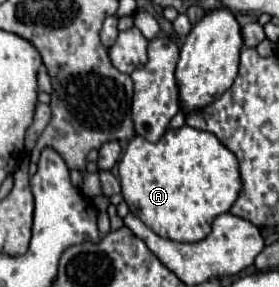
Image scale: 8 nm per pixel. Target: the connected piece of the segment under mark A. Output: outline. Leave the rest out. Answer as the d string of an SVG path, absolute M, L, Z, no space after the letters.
M189 125L169 129L157 143L135 135L121 161L119 181L129 211L159 237L195 243L211 233L211 221L237 201L241 177L237 157L207 131Z

